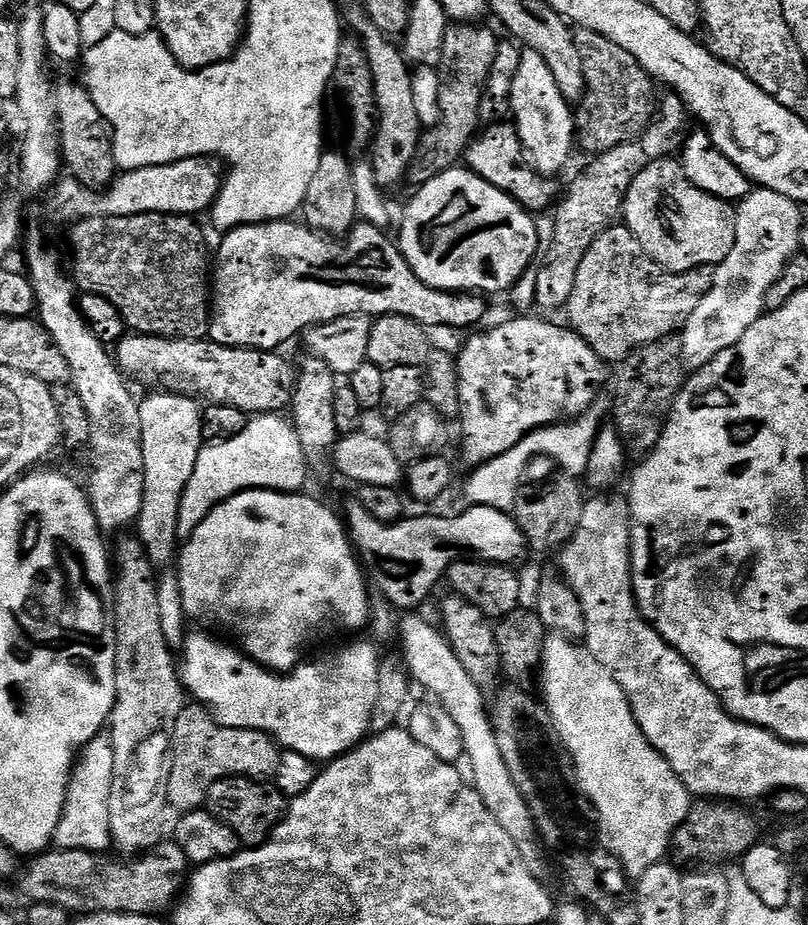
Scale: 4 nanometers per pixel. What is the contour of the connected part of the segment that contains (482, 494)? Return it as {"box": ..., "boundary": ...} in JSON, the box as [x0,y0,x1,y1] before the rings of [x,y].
{"box":[464,414,601,509],"boundary":[[[585,414],[575,422],[557,422],[549,424],[546,428],[540,428],[536,432],[531,432],[529,436],[522,438],[522,442],[518,442],[518,446],[506,450],[506,454],[497,456],[495,460],[488,460],[473,471],[476,473],[469,478],[468,485],[464,488],[465,494],[468,495],[467,503],[472,506],[481,504],[491,508],[515,509],[516,493],[522,488],[520,479],[523,478],[528,463],[536,455],[549,456],[550,459],[560,463],[561,469],[567,470],[577,478],[583,477],[588,471],[596,433],[600,431],[601,427],[601,421],[596,421],[592,414]]]}

